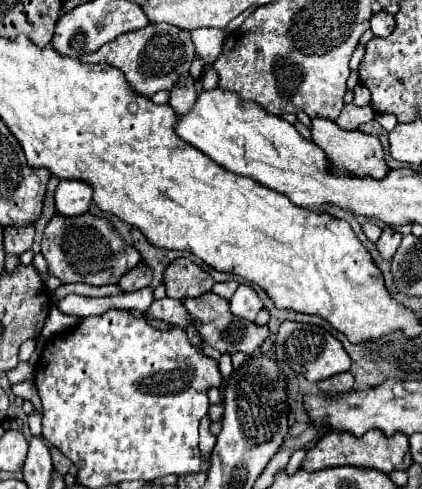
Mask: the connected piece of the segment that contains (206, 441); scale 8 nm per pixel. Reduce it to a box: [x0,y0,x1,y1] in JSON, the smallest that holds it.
[198,414,214,462]

